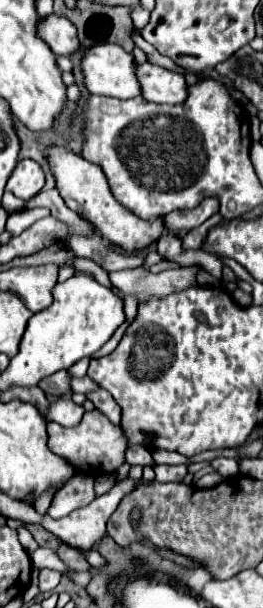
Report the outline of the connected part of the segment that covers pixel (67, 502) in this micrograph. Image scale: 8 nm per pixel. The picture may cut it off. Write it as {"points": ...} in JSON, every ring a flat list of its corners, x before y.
{"points":[[91,475,71,477,69,483,65,483,65,487,61,487,54,495,47,514,53,519,60,519,79,507,89,505,95,499,93,483,95,483,95,477]]}

